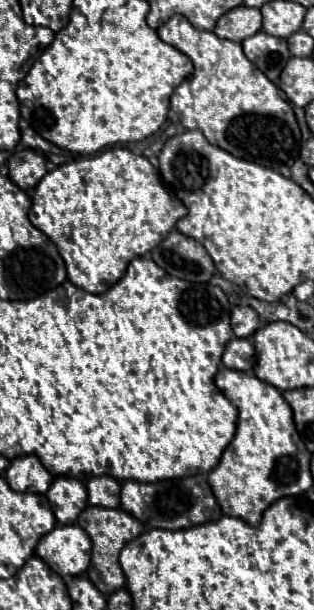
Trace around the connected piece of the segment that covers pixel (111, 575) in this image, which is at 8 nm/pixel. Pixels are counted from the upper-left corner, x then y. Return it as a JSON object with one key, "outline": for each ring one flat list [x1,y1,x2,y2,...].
{"outline":[[86,506,78,518,78,526,88,532,90,540,92,540,92,560,88,566,88,578,92,580,92,584,104,594,112,594,116,590,120,590,126,584,124,572,120,570,120,562,118,562,118,554,122,550,122,546,126,542,130,542,132,538,136,538,142,532,142,522,136,522,136,518,132,518,128,512,124,512,122,508,102,508,102,506]]}

